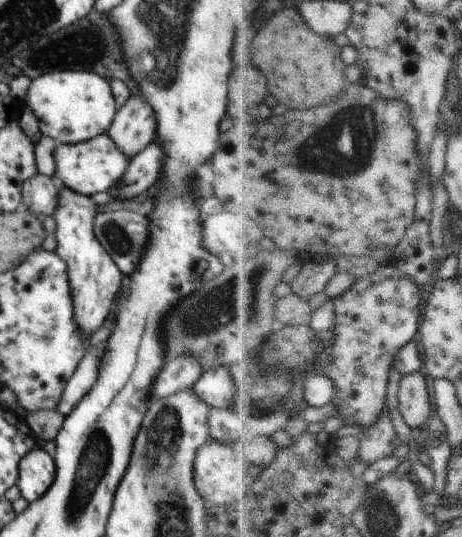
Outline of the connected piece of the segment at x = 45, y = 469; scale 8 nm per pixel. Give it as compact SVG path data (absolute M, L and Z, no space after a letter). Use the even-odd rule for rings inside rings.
M38 447L19 462L16 486L19 488L20 496L32 503L49 489L54 477L54 458Z

